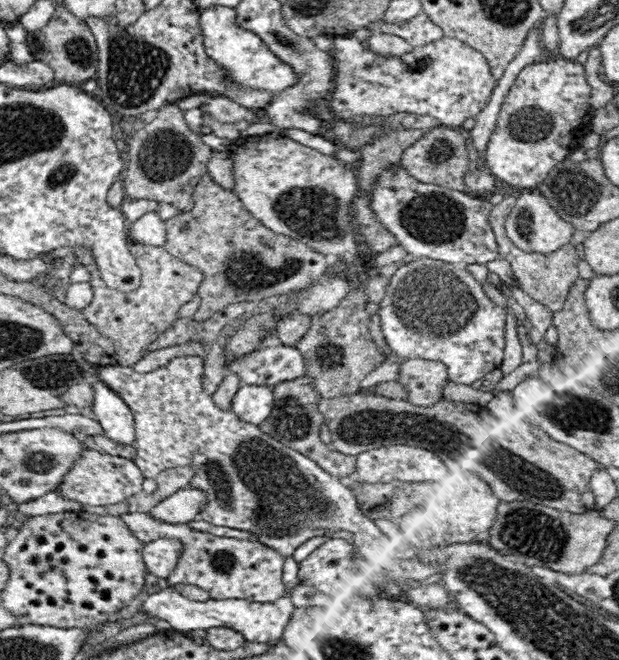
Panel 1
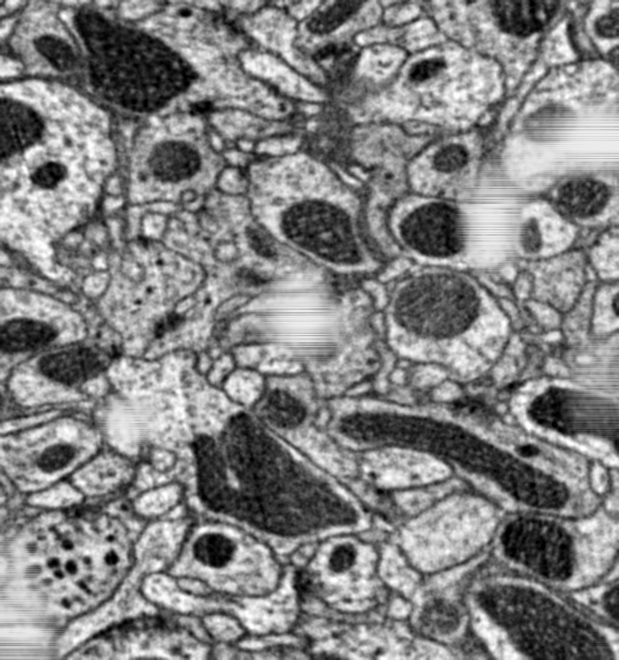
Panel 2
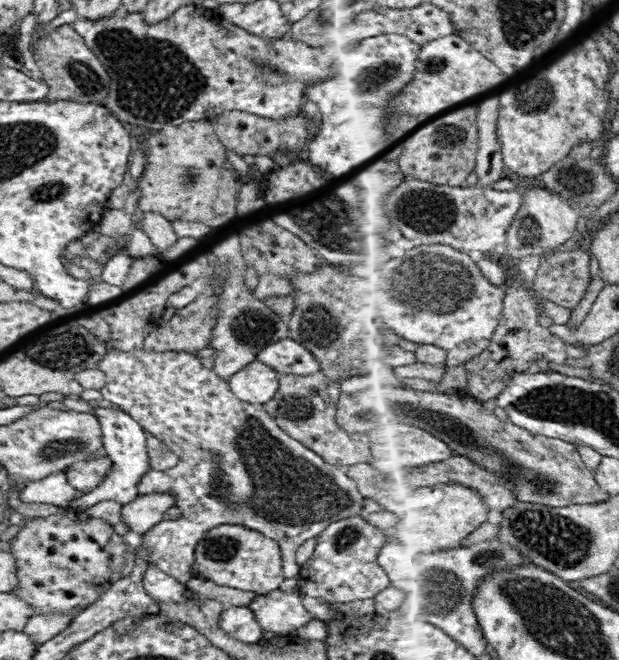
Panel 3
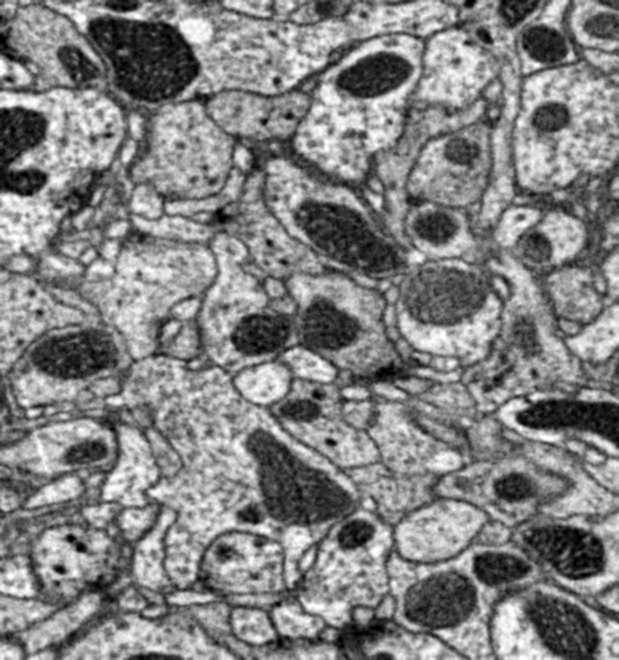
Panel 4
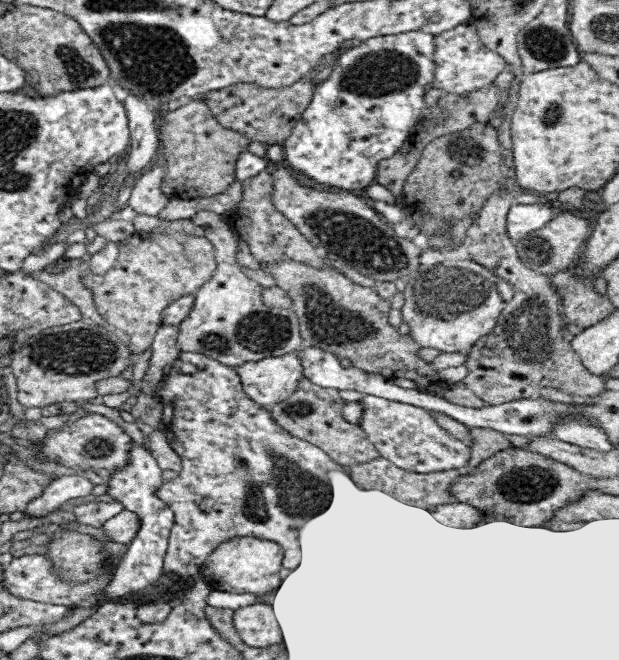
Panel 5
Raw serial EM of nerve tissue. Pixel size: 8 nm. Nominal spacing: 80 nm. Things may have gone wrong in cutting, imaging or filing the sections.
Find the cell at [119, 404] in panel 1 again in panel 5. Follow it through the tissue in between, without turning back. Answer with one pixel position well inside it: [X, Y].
[133, 488]

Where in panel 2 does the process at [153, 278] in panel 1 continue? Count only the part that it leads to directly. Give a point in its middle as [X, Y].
[139, 312]

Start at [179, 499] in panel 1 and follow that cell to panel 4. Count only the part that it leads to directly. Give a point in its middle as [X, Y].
[132, 524]

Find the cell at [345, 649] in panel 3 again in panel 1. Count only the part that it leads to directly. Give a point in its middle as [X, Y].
[378, 650]

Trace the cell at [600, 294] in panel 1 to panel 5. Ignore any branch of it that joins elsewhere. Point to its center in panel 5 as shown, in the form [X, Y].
[600, 346]

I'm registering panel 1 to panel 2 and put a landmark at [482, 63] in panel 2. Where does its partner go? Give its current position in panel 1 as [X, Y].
[473, 58]

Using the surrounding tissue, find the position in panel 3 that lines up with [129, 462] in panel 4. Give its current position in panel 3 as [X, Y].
[124, 457]

